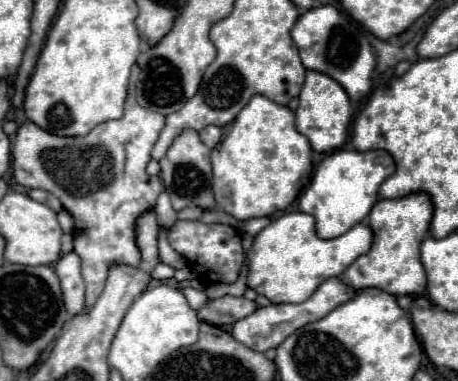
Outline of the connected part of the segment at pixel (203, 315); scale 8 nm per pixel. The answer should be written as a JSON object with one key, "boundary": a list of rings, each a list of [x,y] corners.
{"boundary":[[[222,296],[222,298],[216,298],[216,300],[208,300],[198,310],[198,318],[202,322],[208,322],[208,324],[214,324],[214,326],[226,326],[226,324],[234,324],[234,322],[250,316],[256,308],[258,306],[252,300]]]}

